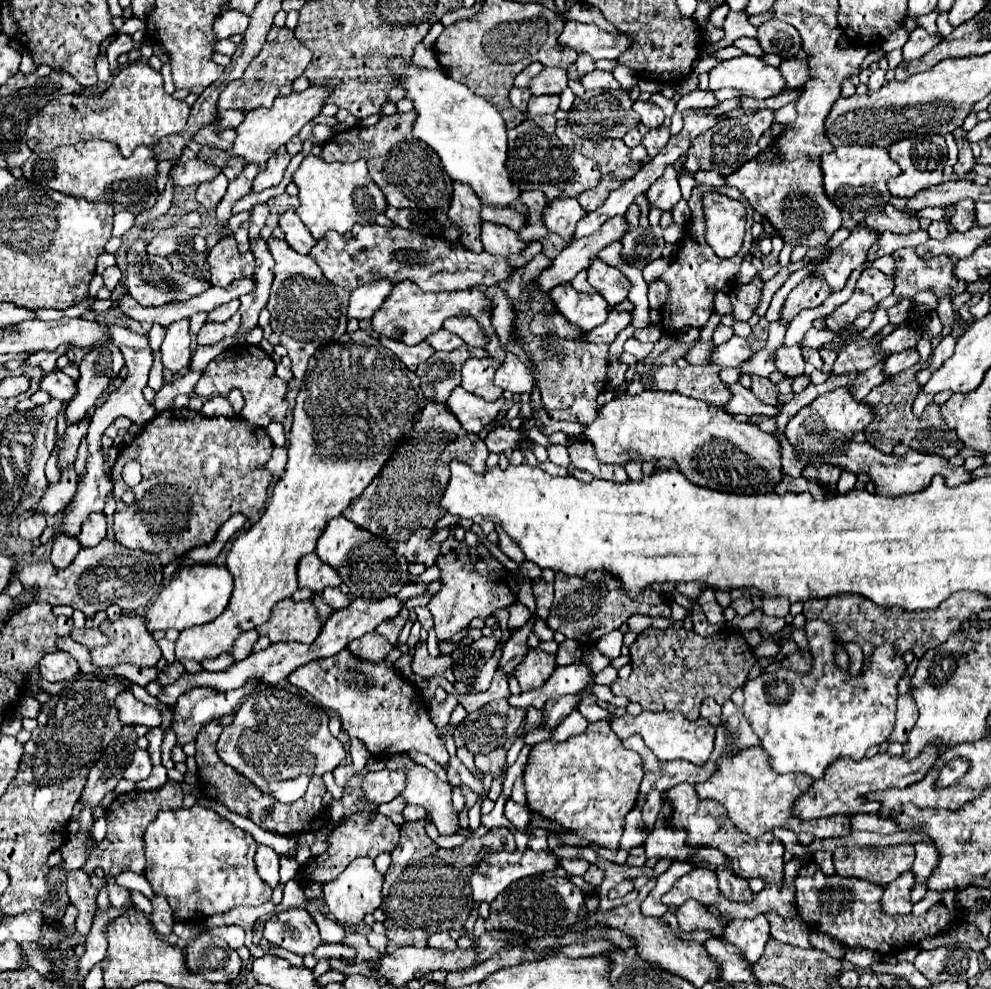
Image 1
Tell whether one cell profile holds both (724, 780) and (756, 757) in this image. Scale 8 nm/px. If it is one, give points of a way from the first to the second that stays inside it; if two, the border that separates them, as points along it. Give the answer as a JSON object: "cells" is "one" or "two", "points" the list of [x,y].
{"cells":"one","points":[[742,769]]}

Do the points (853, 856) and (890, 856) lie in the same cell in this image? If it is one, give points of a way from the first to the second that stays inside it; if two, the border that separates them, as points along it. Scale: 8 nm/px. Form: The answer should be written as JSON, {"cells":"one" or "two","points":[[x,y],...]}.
{"cells":"one","points":[[872,853]]}

